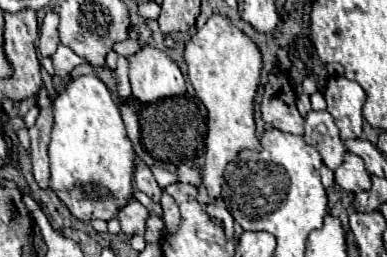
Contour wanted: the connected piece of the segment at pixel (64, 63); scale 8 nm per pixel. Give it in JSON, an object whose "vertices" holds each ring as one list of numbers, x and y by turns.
{"vertices":[[60,45,56,49,56,53,52,55,52,63,54,63,54,71,58,77,66,77,74,67,78,67,80,63,84,63,82,57,78,57,72,49]]}

